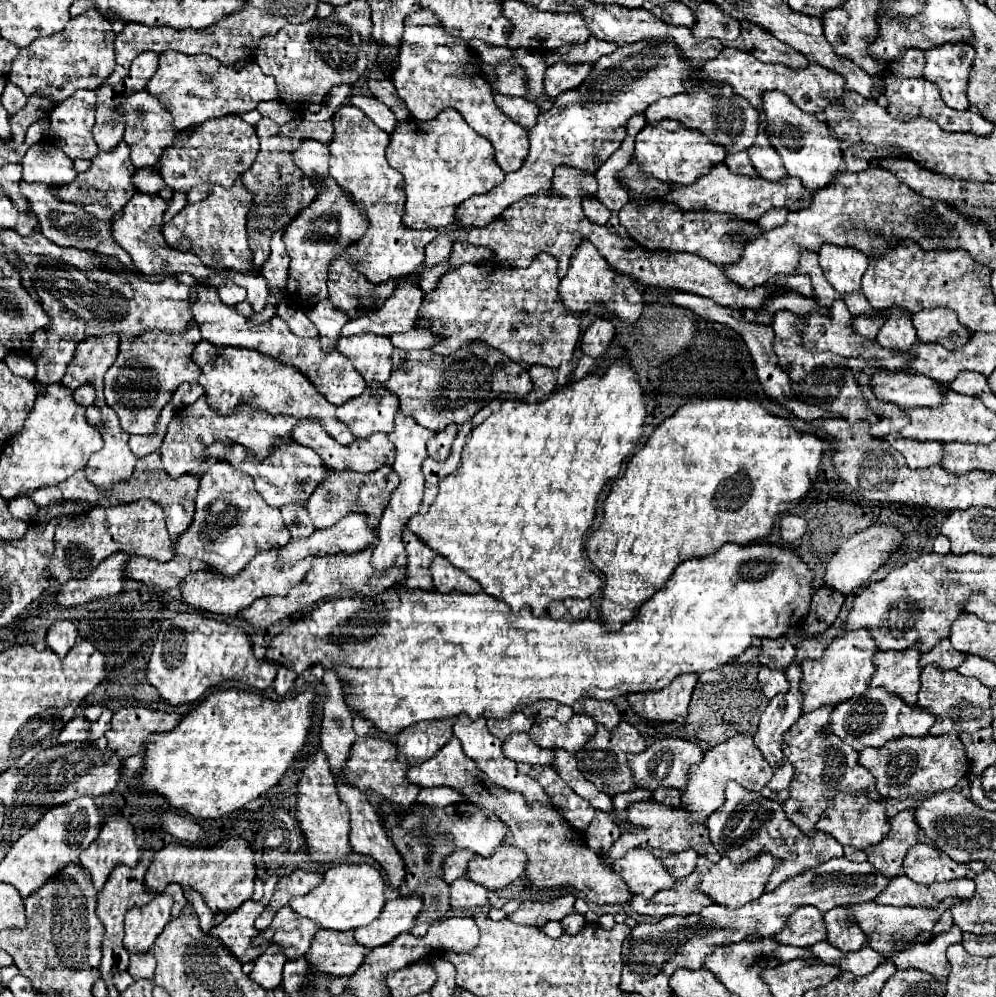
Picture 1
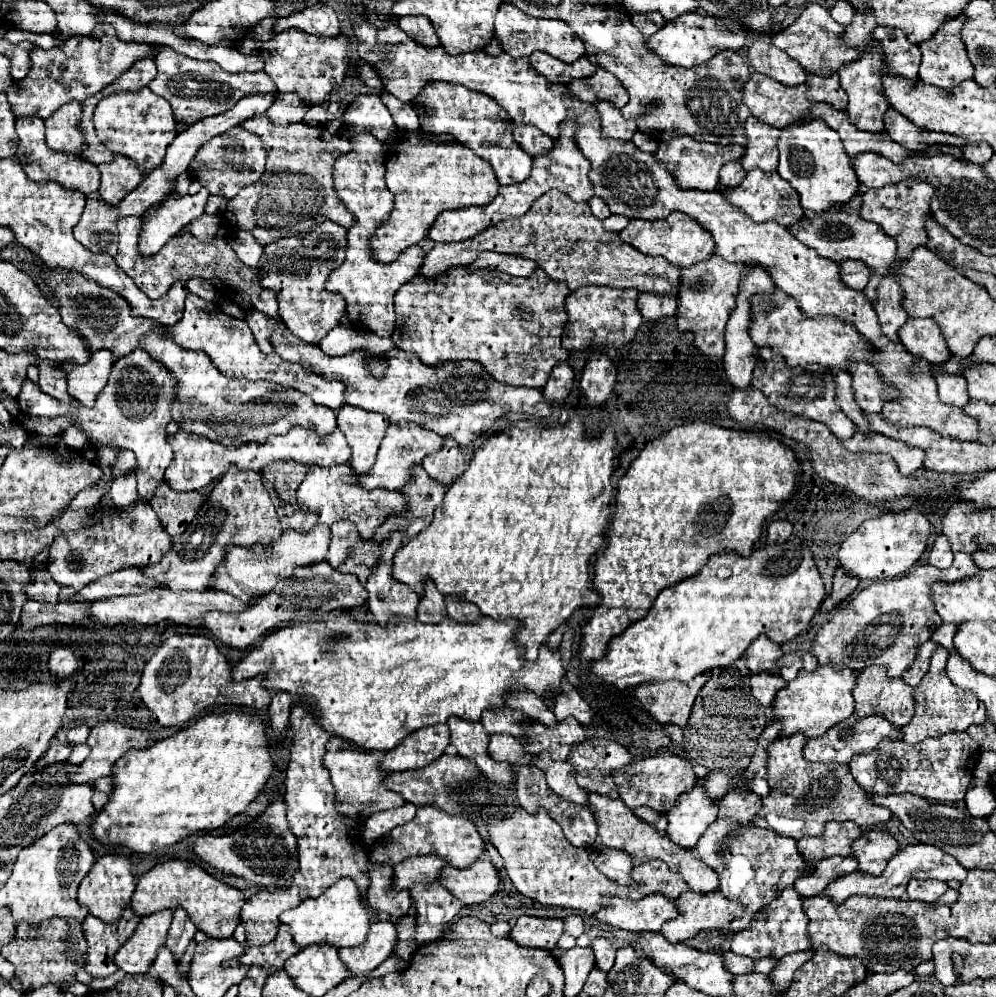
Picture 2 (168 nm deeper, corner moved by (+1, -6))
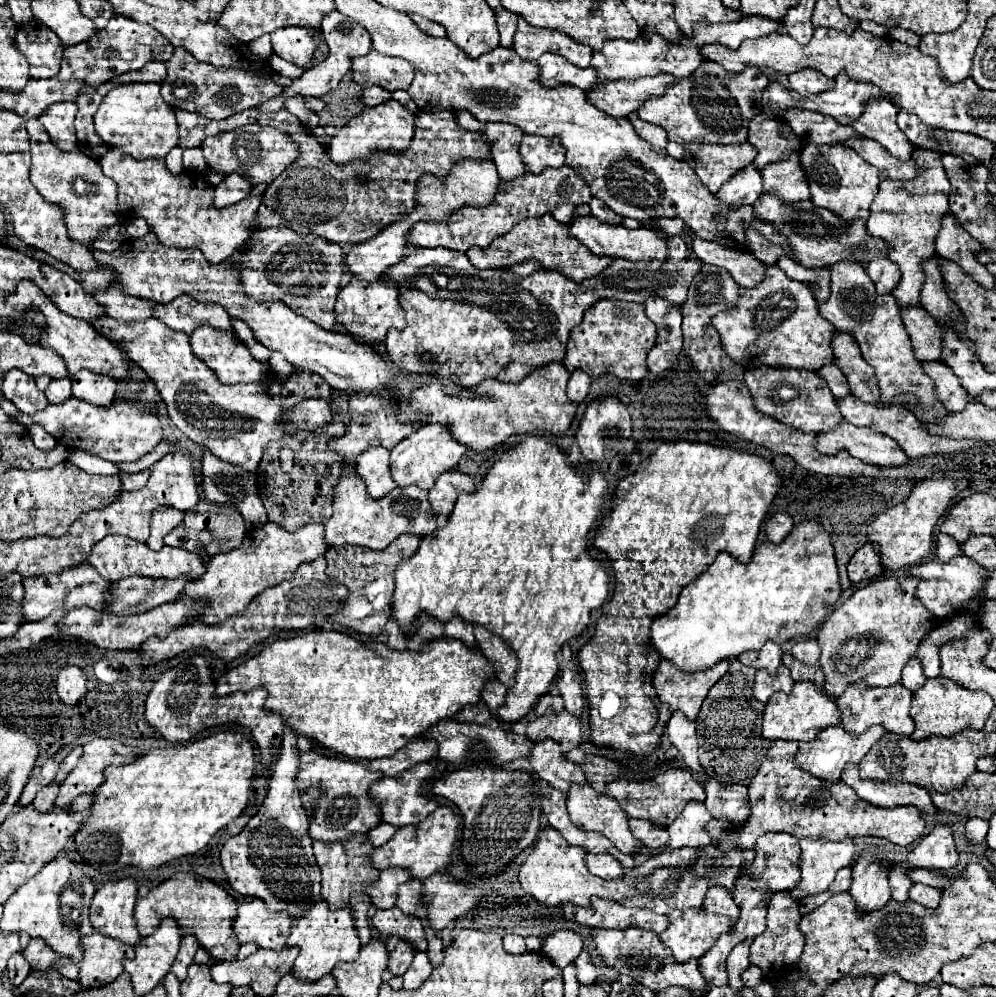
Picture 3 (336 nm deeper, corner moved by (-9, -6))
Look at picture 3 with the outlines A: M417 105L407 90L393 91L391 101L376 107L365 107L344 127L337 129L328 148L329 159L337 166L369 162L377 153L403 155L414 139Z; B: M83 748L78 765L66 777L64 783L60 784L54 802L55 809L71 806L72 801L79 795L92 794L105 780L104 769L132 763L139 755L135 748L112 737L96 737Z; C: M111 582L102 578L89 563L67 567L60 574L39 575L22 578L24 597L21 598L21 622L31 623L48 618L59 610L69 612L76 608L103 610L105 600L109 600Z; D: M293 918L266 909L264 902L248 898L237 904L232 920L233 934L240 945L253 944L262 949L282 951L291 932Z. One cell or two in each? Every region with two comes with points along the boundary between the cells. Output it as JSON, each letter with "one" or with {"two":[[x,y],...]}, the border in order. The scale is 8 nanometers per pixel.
{"A":{"two":[[391,100],[396,100],[415,114]]},"B":"one","C":"one","D":"one"}

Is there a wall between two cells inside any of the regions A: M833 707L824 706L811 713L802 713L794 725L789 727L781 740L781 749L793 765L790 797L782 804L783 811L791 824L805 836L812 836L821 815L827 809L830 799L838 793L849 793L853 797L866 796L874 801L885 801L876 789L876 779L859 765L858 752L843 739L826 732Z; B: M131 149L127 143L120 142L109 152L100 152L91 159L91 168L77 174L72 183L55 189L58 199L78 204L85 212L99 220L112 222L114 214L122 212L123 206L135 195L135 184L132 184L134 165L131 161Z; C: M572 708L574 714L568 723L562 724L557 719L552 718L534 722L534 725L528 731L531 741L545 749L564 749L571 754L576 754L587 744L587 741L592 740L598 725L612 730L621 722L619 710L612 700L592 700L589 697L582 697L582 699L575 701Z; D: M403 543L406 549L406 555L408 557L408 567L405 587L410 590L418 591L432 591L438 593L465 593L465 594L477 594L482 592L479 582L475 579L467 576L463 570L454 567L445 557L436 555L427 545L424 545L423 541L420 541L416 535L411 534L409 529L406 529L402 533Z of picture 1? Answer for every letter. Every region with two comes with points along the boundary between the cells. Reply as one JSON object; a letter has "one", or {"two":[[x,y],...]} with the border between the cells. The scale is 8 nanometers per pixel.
{"A":"one","B":"one","C":{"two":[[574,714],[586,714],[598,724]]},"D":{"two":[[436,555],[429,566],[436,591]]}}

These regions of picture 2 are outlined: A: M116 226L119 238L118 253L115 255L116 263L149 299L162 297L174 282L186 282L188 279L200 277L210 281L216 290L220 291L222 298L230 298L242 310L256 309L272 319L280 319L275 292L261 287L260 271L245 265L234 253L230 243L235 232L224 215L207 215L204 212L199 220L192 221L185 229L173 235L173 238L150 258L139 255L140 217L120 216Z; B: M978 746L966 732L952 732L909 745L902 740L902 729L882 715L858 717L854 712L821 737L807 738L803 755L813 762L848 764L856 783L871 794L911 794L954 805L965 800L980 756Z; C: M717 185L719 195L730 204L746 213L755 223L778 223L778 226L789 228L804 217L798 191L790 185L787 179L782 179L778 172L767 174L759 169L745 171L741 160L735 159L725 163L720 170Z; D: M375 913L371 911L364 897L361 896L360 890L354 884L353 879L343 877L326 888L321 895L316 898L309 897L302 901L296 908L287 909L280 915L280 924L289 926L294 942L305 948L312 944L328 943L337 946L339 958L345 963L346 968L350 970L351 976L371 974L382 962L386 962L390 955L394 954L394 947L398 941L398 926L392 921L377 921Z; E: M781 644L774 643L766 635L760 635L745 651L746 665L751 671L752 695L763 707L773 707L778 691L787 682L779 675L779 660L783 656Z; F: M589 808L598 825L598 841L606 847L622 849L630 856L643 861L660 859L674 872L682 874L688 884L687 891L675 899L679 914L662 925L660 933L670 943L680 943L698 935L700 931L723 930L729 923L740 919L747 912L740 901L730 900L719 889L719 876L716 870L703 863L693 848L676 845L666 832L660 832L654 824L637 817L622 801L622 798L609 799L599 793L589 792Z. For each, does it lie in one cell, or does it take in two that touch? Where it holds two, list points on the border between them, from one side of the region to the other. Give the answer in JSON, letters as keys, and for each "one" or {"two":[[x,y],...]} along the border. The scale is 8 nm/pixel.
{"A":{"two":[[221,215],[218,230],[209,239],[200,239],[189,230],[184,229]]},"B":{"two":[[901,740],[891,740],[887,737],[871,752],[856,754],[846,763]]},"C":{"two":[[747,171],[741,181],[735,186],[720,185],[717,188]]},"D":{"two":[[374,918],[370,922],[369,930],[363,942],[355,946],[343,946],[340,949]]},"E":{"two":[[751,674],[755,672],[778,674]]},"F":{"two":[[689,888],[702,892],[718,888]]}}

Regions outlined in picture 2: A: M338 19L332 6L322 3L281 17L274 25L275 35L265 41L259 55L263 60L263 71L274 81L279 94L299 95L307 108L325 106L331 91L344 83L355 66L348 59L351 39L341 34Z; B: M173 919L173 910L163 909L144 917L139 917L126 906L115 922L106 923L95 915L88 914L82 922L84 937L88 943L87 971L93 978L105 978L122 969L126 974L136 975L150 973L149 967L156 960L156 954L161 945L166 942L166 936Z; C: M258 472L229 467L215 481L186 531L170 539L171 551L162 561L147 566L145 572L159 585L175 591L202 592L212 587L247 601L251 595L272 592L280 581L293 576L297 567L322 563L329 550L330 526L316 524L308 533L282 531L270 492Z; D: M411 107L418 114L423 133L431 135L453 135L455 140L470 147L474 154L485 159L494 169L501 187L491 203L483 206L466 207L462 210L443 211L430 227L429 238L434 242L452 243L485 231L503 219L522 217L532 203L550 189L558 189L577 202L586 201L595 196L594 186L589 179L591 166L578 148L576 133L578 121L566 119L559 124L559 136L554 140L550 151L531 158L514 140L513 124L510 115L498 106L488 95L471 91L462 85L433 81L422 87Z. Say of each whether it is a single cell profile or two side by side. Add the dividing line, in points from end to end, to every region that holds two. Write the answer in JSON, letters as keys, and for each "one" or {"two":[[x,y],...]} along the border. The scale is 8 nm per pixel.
{"A":{"two":[[275,33],[282,29],[294,27],[326,36],[340,34]]},"B":{"two":[[140,918],[133,932],[115,952],[113,960],[119,967]]},"C":{"two":[[283,531],[269,551],[262,545],[231,546],[224,561],[216,570],[212,586]]},"D":{"two":[[533,158],[529,174],[525,179],[501,186]]}}

